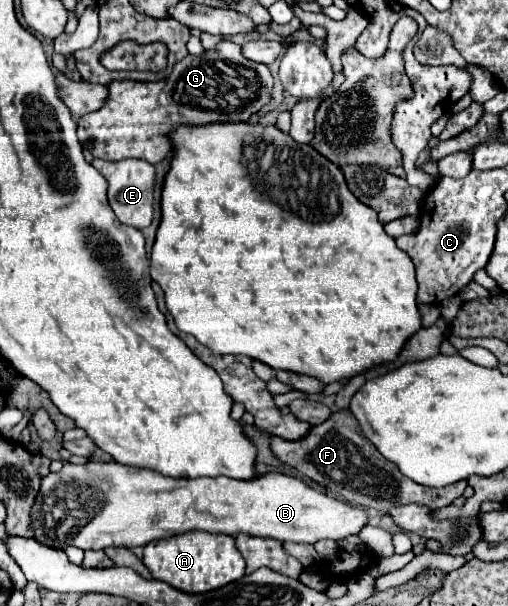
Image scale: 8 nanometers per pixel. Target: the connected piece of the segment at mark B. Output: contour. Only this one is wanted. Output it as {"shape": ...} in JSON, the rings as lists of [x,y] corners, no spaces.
{"shape":[[[65,463],[59,473],[49,473],[41,481],[41,491],[31,509],[35,527],[35,539],[43,545],[65,549],[67,545],[79,549],[105,549],[105,547],[145,547],[149,541],[179,535],[183,531],[207,531],[239,535],[247,533],[253,537],[271,537],[279,541],[315,543],[319,539],[341,541],[349,535],[359,535],[367,525],[367,511],[353,507],[347,501],[329,497],[313,487],[307,487],[301,479],[267,473],[251,481],[237,481],[229,477],[197,477],[197,479],[175,479],[159,475],[151,469],[121,465],[121,463],[97,463],[85,465]]]}

